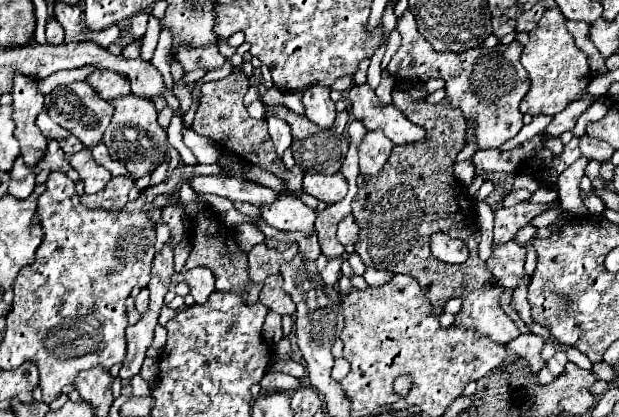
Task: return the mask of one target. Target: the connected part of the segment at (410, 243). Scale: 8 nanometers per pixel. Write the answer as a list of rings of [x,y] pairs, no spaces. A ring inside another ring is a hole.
[[[394,91],[392,99],[394,107],[398,107],[412,123],[426,129],[428,141],[394,147],[386,167],[376,177],[358,175],[358,195],[352,201],[352,215],[360,227],[356,253],[366,267],[414,277],[430,303],[442,307],[448,299],[462,297],[466,291],[492,279],[486,263],[478,257],[480,231],[474,219],[476,207],[470,203],[466,187],[454,177],[456,155],[466,145],[462,113],[454,111],[448,99],[444,99],[444,107],[414,101],[404,91]],[[436,231],[463,241],[469,248],[468,261],[462,265],[450,265],[432,257],[430,233]]]

